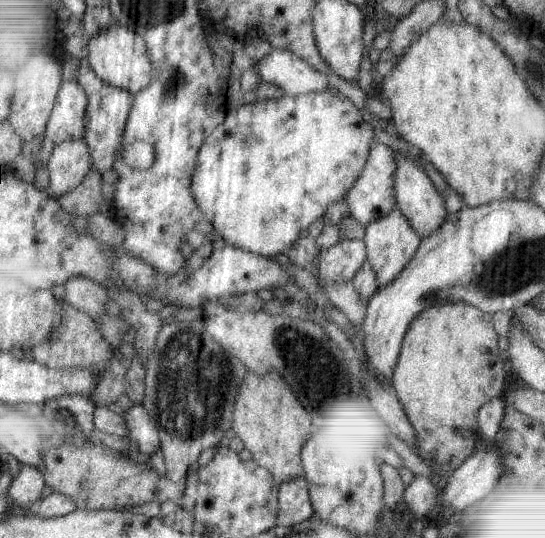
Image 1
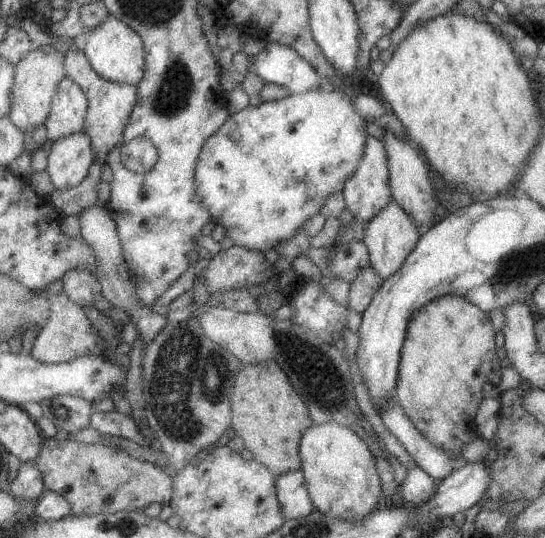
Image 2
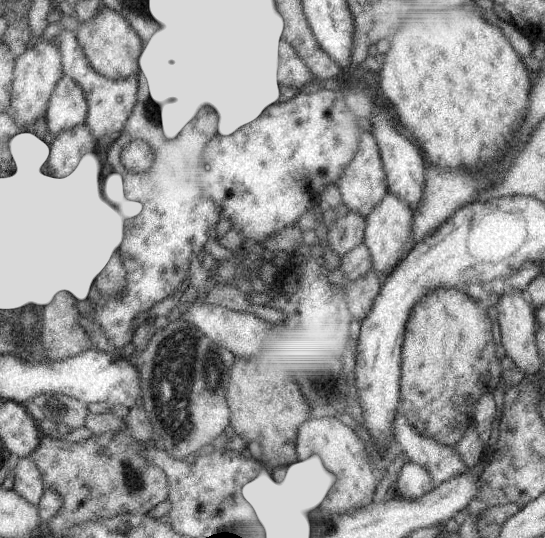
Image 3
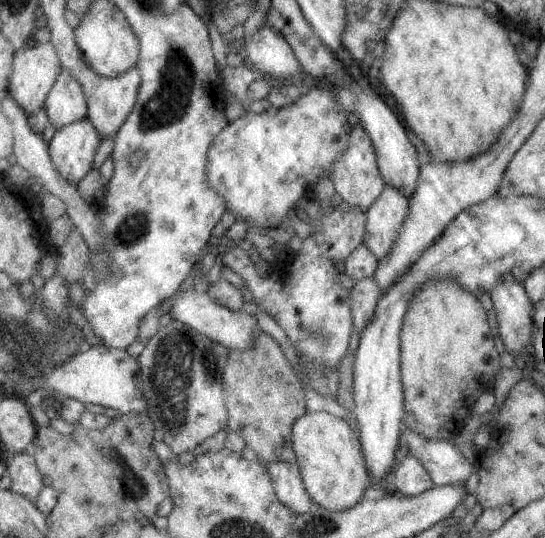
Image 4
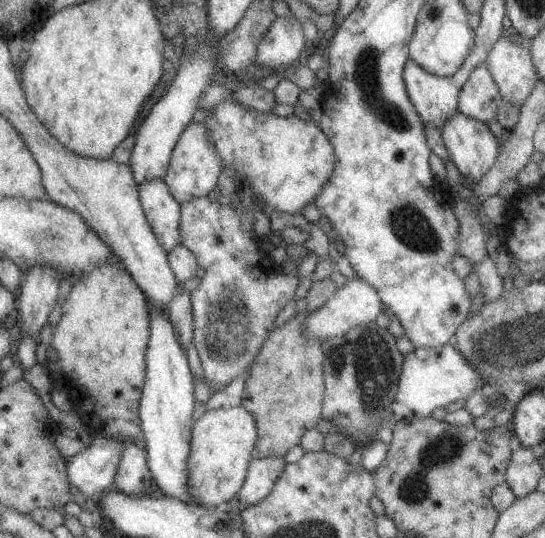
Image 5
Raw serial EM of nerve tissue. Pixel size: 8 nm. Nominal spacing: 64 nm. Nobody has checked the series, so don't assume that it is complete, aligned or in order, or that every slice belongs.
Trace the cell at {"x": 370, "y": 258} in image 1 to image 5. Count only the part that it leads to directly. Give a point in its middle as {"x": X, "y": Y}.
{"x": 162, "y": 212}

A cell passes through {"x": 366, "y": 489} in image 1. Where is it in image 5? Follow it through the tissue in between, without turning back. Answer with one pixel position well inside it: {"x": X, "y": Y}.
{"x": 222, "y": 441}

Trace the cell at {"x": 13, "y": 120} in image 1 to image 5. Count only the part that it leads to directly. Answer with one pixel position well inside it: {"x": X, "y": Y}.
{"x": 512, "y": 67}

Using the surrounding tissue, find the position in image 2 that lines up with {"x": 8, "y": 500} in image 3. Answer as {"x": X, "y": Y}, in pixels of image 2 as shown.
{"x": 8, "y": 500}

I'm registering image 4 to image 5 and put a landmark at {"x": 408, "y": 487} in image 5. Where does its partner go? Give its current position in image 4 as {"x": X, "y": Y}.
{"x": 136, "y": 487}

